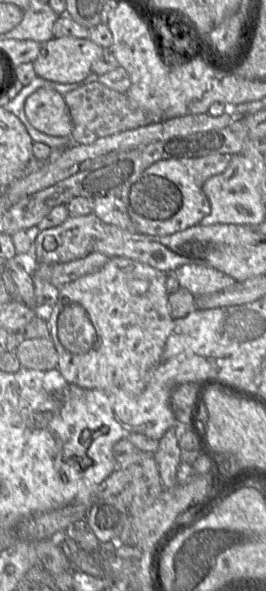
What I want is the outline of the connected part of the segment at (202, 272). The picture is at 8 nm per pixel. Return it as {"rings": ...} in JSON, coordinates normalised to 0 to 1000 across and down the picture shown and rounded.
{"rings":[[[699,447],[654,460],[677,486],[707,491],[729,503],[831,492],[883,479],[883,474],[846,462],[763,448]]]}

